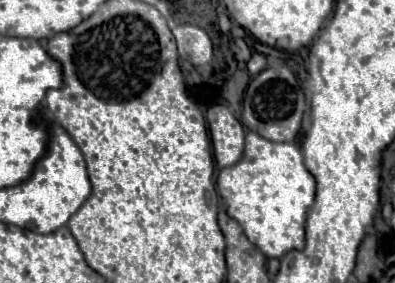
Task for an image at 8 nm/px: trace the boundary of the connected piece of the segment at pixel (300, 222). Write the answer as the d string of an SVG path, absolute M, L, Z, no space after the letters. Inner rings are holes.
M256 132L246 134L246 148L244 156L238 164L222 168L216 178L218 192L222 200L226 202L226 212L232 216L244 230L244 234L266 254L268 258L280 258L286 252L294 248L304 246L304 222L306 222L306 212L314 202L314 192L316 192L316 180L314 176L306 170L304 166L304 156L300 148L292 142L270 142L262 138Z

